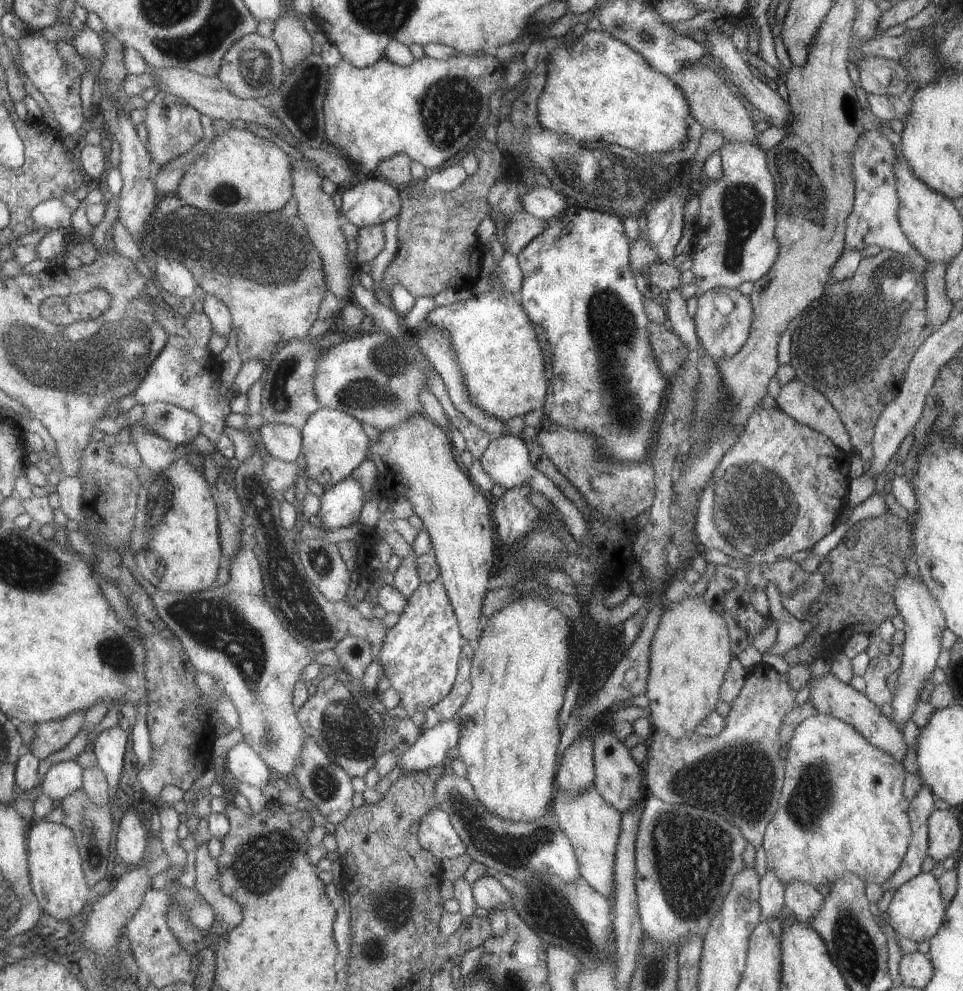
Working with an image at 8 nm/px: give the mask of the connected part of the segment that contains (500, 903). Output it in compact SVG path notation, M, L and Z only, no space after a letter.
M488 872L481 878L477 878L471 885L471 894L476 906L485 910L495 910L495 908L513 907L511 894L499 884L499 881Z

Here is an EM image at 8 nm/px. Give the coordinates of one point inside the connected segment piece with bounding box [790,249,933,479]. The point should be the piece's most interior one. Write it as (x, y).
(853, 343)

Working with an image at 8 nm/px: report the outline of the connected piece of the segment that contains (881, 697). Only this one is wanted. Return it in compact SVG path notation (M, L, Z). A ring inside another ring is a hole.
M879 653L877 656L870 658L869 664L867 664L867 668L861 676L863 682L865 682L863 694L878 707L891 704L892 695L887 690L887 676L895 672L900 664L901 659L891 653Z

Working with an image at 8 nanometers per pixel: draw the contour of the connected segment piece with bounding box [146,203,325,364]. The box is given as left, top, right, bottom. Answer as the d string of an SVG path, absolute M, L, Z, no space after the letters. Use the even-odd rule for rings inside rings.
M182 204L175 211L167 214L160 213L156 208L150 213L150 220L146 224L147 236L151 239L151 247L153 252L156 252L159 258L168 258L180 262L191 272L195 278L196 285L199 286L205 294L211 294L215 298L219 298L221 302L228 308L232 328L237 336L236 349L240 360L245 362L249 359L260 360L267 364L272 357L271 354L281 348L281 345L286 340L291 338L303 338L307 335L307 330L311 328L311 324L317 320L317 310L319 304L323 300L323 292L325 292L325 282L323 282L322 264L319 253L315 250L307 230L299 218L287 218L282 214L282 211L268 212L263 214L246 214L246 215L221 215L220 213L205 212L191 208L187 204Z

